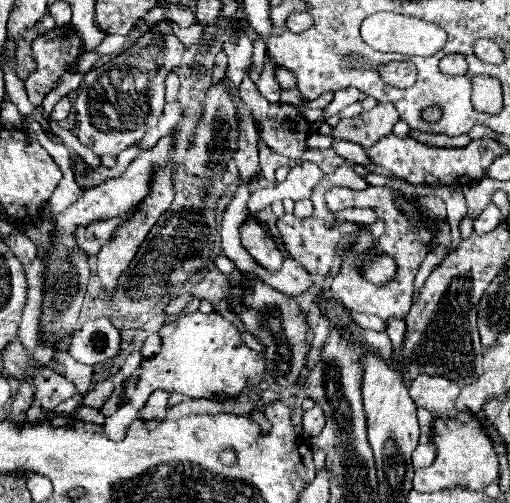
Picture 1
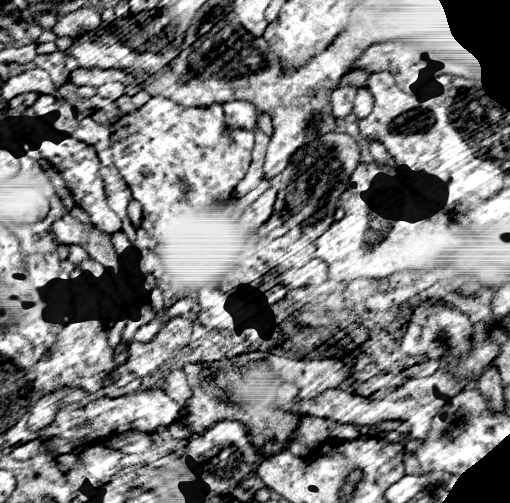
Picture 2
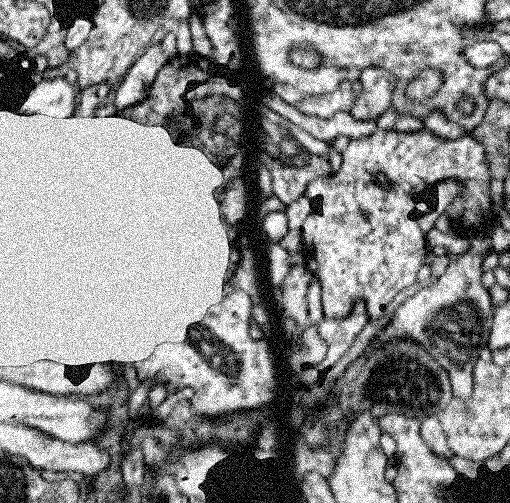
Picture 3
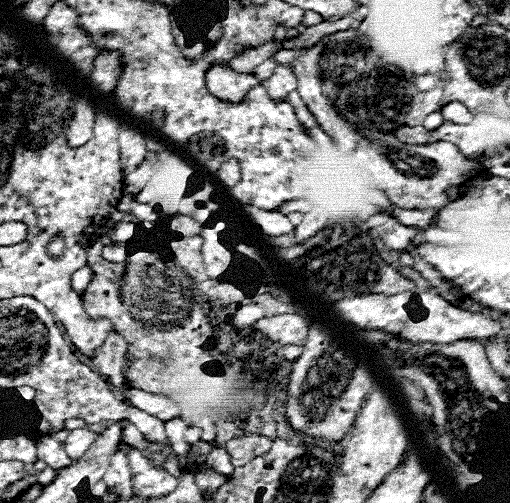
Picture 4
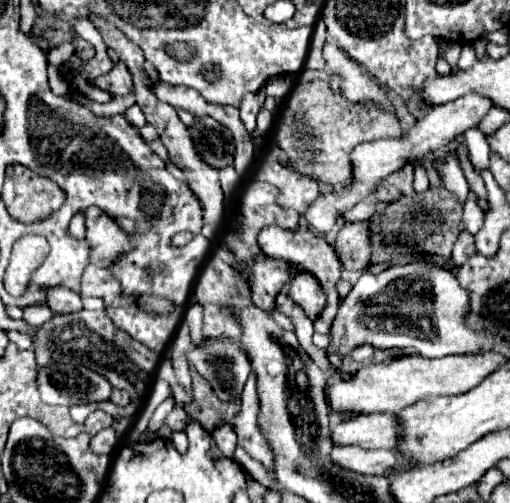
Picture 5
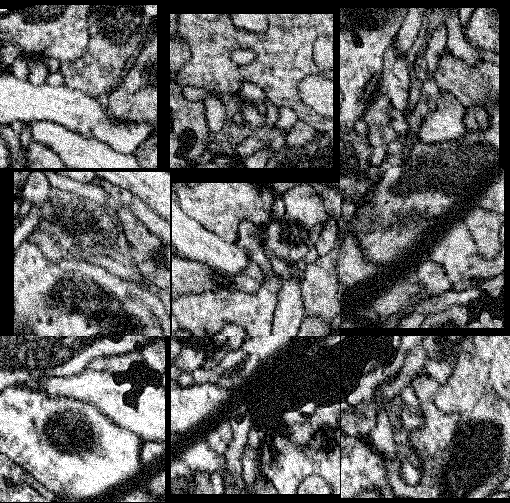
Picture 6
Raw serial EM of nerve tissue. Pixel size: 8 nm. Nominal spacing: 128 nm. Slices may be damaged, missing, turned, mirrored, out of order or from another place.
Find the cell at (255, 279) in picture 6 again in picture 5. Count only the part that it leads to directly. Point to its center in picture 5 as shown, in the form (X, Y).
(315, 253)

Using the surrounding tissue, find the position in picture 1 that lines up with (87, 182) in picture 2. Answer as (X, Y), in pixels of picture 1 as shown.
(411, 153)

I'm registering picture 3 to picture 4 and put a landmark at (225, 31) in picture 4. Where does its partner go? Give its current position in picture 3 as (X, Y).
(461, 213)

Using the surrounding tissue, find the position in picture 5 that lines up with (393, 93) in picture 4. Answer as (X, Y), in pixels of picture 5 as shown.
(84, 388)

